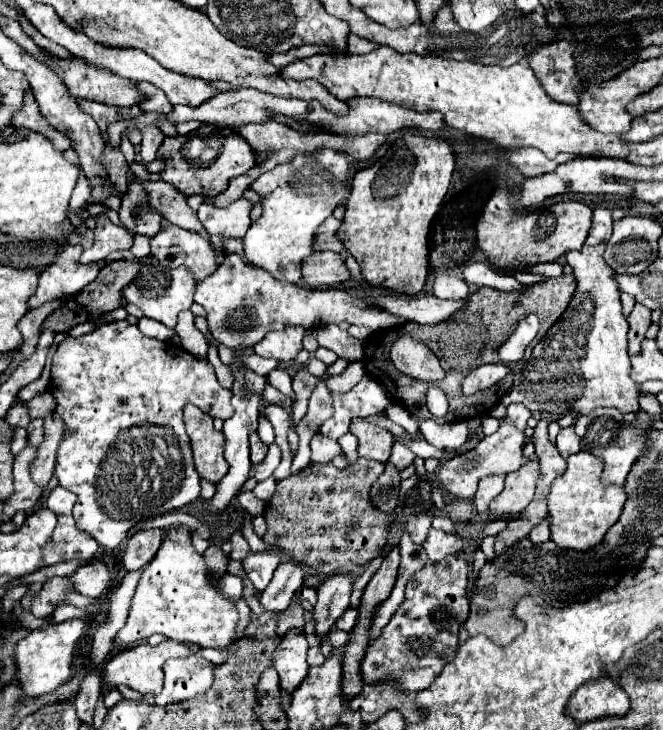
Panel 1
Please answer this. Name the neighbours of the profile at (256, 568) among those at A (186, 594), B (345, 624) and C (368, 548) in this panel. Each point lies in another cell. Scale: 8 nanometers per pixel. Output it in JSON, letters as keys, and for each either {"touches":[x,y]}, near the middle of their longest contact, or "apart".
{"A":"apart","B":"apart","C":{"touches":[277,551]}}

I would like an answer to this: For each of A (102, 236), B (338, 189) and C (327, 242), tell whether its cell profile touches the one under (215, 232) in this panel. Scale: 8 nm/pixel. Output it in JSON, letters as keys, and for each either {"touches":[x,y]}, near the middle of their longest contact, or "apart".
{"A":"apart","B":{"touches":[247,230]},"C":"apart"}

